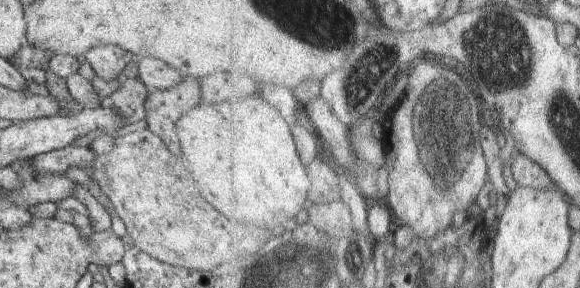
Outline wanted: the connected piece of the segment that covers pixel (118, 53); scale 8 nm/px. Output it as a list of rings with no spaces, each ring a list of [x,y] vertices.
[[[100,45],[83,55],[95,74],[106,81],[122,77],[124,66],[134,60],[131,52],[114,45]]]

